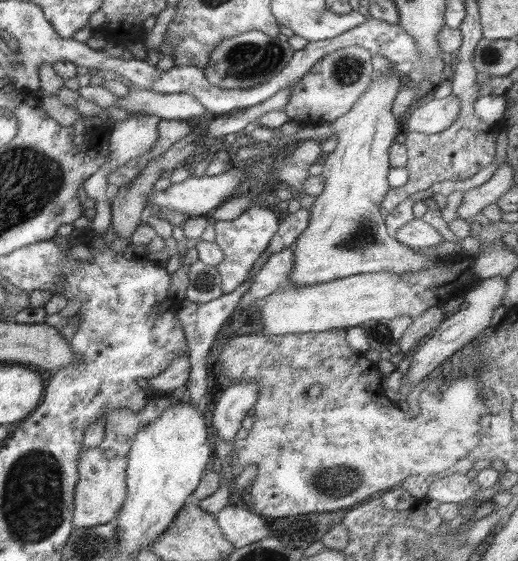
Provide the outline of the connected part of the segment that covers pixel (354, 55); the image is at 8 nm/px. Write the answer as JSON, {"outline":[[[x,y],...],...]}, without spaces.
{"outline":[[[360,45],[339,47],[331,53],[325,53],[289,87],[290,97],[283,111],[289,120],[299,122],[303,128],[333,122],[357,102],[361,92],[369,86],[373,73],[368,49]]]}

